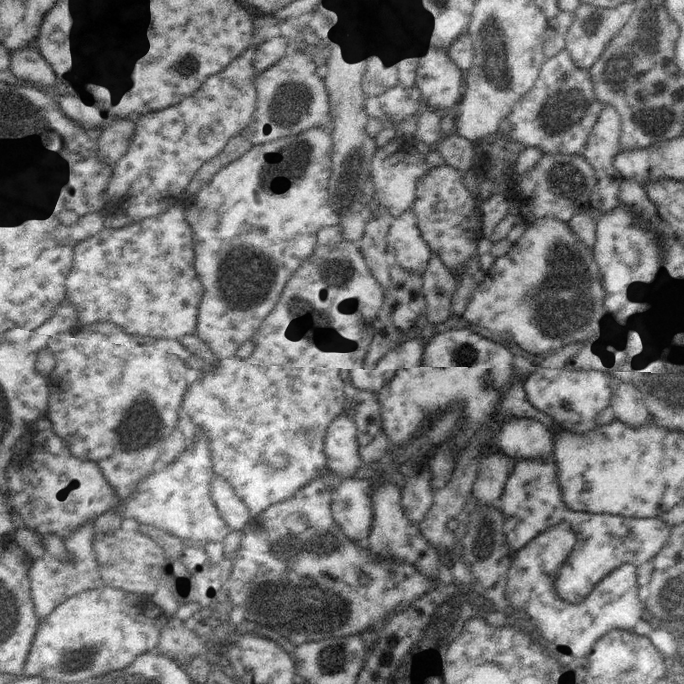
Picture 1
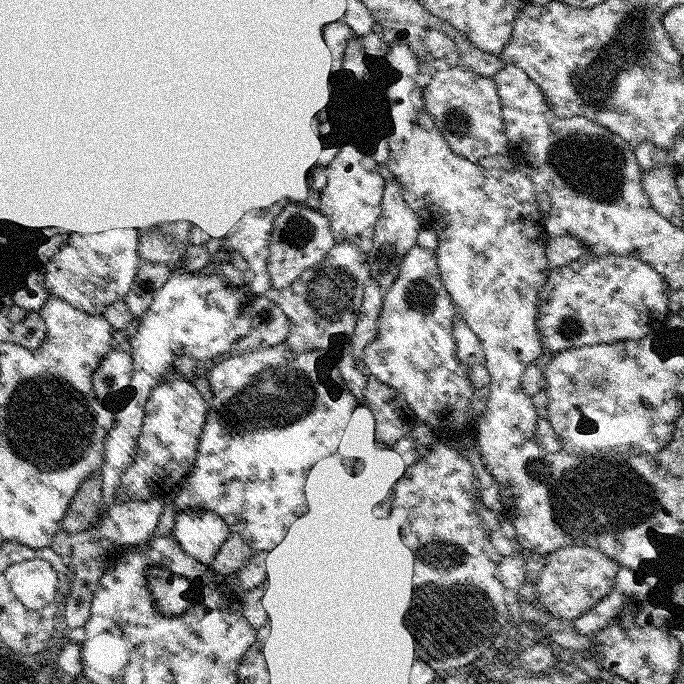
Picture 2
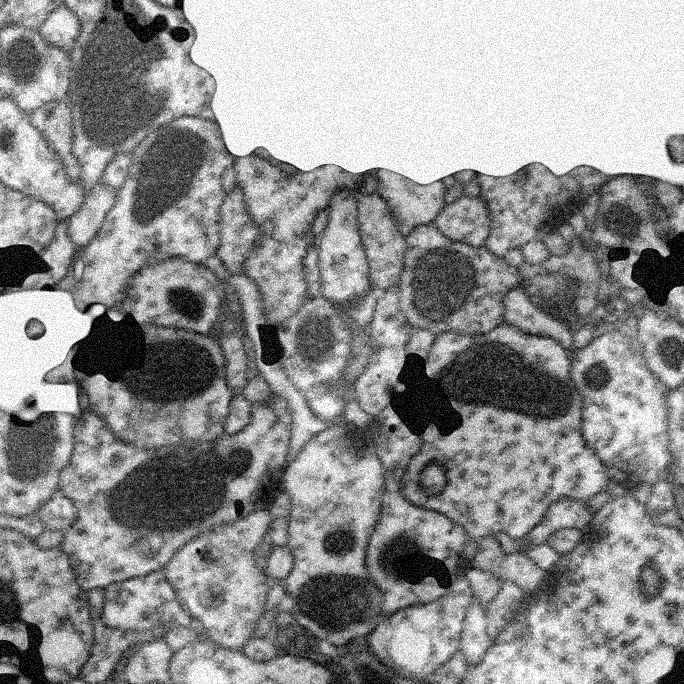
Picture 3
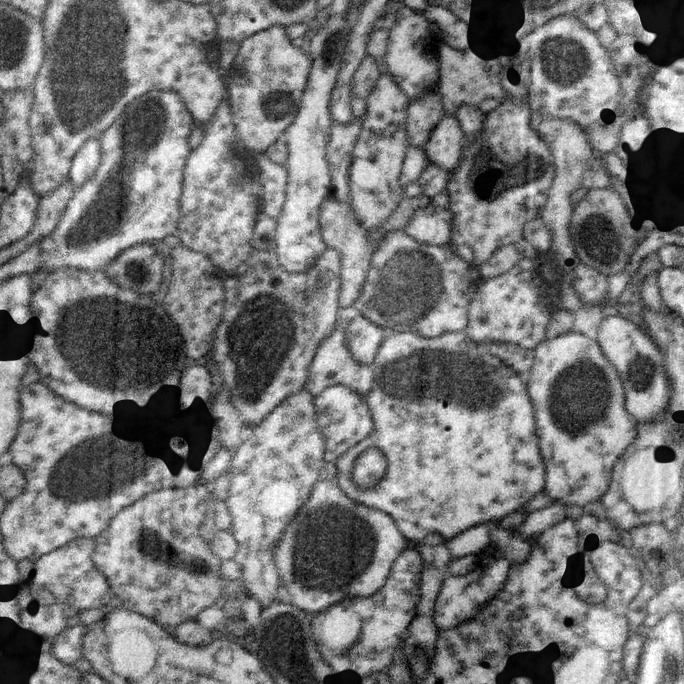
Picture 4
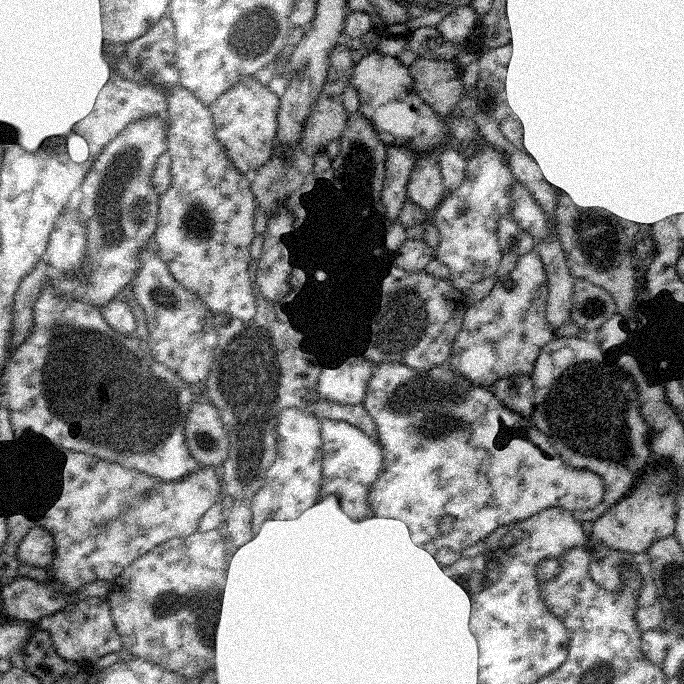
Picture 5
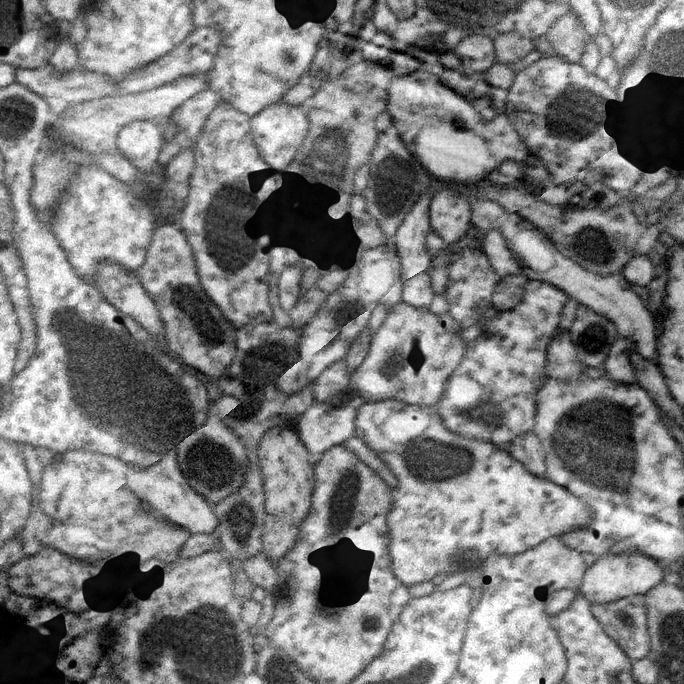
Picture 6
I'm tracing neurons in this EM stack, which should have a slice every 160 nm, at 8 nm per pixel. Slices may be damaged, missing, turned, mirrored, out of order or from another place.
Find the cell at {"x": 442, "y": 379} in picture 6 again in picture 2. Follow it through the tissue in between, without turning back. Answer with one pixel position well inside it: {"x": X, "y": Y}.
{"x": 323, "y": 305}

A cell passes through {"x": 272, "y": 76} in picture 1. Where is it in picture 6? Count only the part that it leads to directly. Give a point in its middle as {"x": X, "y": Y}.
{"x": 277, "y": 130}

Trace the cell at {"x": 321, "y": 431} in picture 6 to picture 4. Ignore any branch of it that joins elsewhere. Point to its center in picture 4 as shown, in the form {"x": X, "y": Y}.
{"x": 362, "y": 339}

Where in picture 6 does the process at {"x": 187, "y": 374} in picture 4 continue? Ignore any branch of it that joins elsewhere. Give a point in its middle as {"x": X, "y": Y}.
{"x": 212, "y": 459}

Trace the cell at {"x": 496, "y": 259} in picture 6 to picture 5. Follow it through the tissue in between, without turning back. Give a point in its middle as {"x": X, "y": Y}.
{"x": 512, "y": 240}

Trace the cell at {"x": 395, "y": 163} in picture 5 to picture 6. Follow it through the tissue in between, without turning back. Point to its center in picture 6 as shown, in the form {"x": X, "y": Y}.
{"x": 409, "y": 242}

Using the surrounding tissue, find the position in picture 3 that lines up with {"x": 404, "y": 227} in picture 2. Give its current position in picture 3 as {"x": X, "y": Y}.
{"x": 362, "y": 207}

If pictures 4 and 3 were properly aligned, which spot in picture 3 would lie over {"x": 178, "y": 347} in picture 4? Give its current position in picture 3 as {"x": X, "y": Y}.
{"x": 226, "y": 370}

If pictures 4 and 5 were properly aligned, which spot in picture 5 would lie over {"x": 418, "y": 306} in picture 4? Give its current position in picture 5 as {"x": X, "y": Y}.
{"x": 407, "y": 330}

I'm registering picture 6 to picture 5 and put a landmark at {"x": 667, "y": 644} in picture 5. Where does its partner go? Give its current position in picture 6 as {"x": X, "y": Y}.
{"x": 655, "y": 680}

